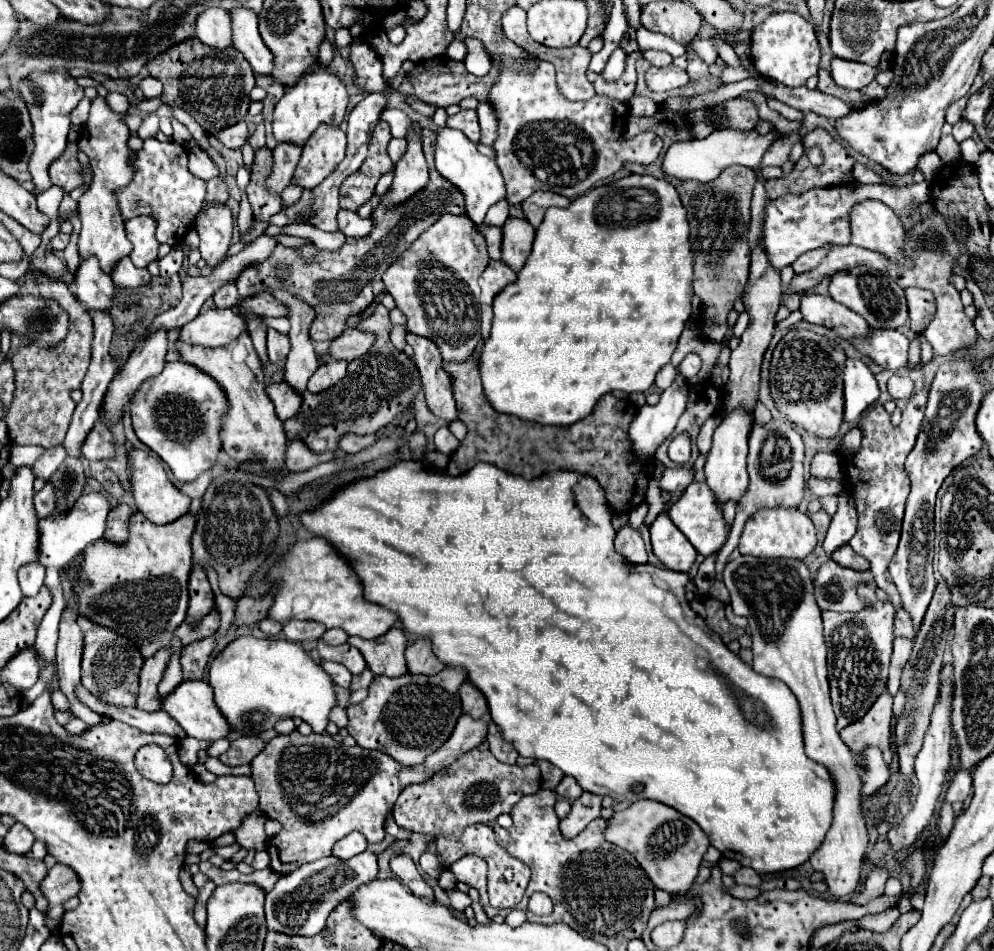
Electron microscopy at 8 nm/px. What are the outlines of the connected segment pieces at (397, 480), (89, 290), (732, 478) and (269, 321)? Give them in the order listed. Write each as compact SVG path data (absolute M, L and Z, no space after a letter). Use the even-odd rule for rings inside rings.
M402 460L390 468L378 470L376 476L360 478L338 488L314 510L300 514L298 520L314 536L328 540L346 558L346 562L352 564L352 570L364 586L366 602L396 612L408 634L430 638L432 652L442 664L466 670L466 682L476 686L486 696L492 722L500 728L502 738L510 742L520 756L552 762L564 774L576 778L576 782L592 794L614 796L616 800L630 802L652 798L668 804L684 816L696 820L702 830L708 832L710 844L718 848L724 858L736 860L742 866L750 866L760 874L800 866L820 846L830 828L834 788L828 770L804 756L804 744L800 736L800 708L796 698L792 692L788 692L784 682L756 674L748 664L744 664L728 650L718 634L702 630L684 616L691 613L696 618L684 590L690 581L689 573L664 570L656 564L628 564L628 560L616 552L616 530L612 526L612 516L614 512L608 508L604 488L588 474L556 470L552 474L526 480L522 476L508 474L494 464L480 462L460 476L448 476L430 472L416 460ZM736 690L764 702L770 716L770 726L760 728L742 718L734 696Z
M96 256L80 260L80 266L74 276L74 286L76 298L86 308L98 308L108 312L114 296L114 284L112 278L106 272L102 272Z
M738 408L730 416L726 416L714 432L714 442L704 464L704 474L706 474L706 484L714 492L714 498L720 508L730 500L738 502L748 490L750 480L746 472L746 454L748 454L748 432L750 432L752 422L754 422L754 416Z
M262 316L262 324L268 326L268 328L278 330L282 334L288 332L288 318L266 318L266 316Z

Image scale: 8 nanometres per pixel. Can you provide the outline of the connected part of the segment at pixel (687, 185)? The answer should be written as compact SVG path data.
M728 166L712 182L670 180L688 212L690 222L690 246L694 252L694 294L702 300L702 312L706 320L700 320L700 328L710 322L708 340L720 342L726 334L726 314L734 306L734 300L742 296L748 272L750 272L750 248L748 248L748 222L750 202L758 176L746 166Z

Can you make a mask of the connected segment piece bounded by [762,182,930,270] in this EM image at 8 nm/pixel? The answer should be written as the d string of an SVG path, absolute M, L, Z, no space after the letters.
M848 182L828 188L814 188L804 194L784 194L772 202L766 204L766 218L762 228L762 246L768 256L768 262L774 268L784 268L792 264L798 256L802 256L808 250L820 248L824 244L832 246L846 246L850 244L850 224L848 224L848 212L852 204L866 200L866 198L878 198L884 204L888 204L896 214L904 214L908 206L918 206L930 200L930 184L910 184L906 188L894 190L886 184L860 184L860 182Z

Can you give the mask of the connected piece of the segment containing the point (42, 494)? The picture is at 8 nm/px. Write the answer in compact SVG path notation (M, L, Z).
M46 484L36 496L34 496L34 508L38 512L38 516L48 516L54 512L56 508L56 492L54 492L54 484Z

